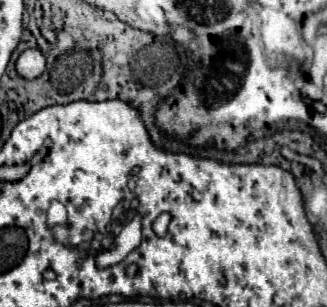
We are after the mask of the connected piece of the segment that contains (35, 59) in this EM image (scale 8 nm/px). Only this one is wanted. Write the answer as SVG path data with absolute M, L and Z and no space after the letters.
M26 50L20 54L20 58L16 62L18 74L28 76L30 80L38 78L44 72L44 68L46 68L46 64L44 64L44 56L40 50Z

